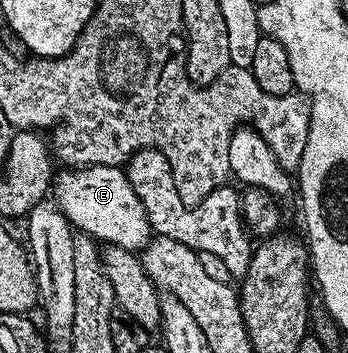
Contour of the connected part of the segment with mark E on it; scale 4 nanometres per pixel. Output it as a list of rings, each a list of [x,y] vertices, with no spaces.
[[[96,163],[93,167],[64,169],[54,179],[54,200],[77,232],[91,235],[103,244],[139,252],[150,238],[148,214],[123,166]]]

